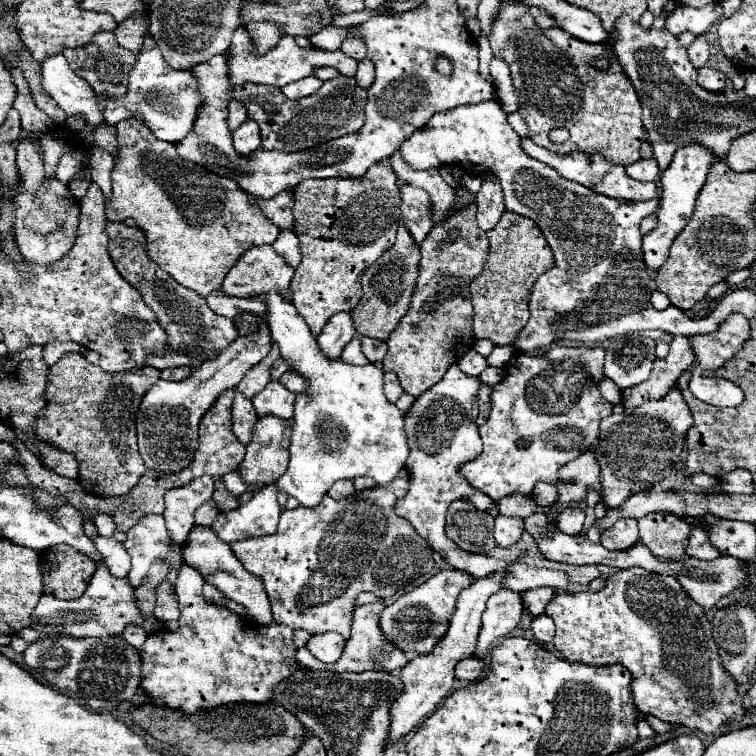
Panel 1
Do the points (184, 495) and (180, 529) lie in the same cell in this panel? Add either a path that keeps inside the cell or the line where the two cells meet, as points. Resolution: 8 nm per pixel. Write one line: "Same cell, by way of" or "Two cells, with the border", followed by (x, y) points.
Same cell, by way of (172, 496), (171, 522)

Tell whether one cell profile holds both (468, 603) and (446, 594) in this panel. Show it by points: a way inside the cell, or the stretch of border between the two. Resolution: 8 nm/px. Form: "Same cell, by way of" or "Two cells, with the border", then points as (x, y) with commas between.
Two cells, with the border (420, 655), (431, 654), (434, 647), (447, 634), (451, 618), (456, 610), (459, 594), (465, 588), (471, 586), (474, 579)

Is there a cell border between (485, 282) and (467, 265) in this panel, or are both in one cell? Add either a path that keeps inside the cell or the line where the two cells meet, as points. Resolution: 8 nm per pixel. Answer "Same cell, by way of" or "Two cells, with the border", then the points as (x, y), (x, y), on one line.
Two cells, with the border (474, 341), (472, 329), (474, 308), (469, 286), (486, 267), (487, 258), (490, 254), (489, 239), (486, 233)

